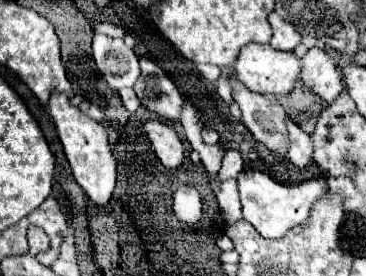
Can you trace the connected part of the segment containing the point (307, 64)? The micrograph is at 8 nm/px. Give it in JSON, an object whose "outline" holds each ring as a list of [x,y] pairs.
{"outline":[[[310,48],[300,62],[302,82],[322,100],[332,102],[344,90],[342,74],[338,72],[334,58],[322,48]]]}

